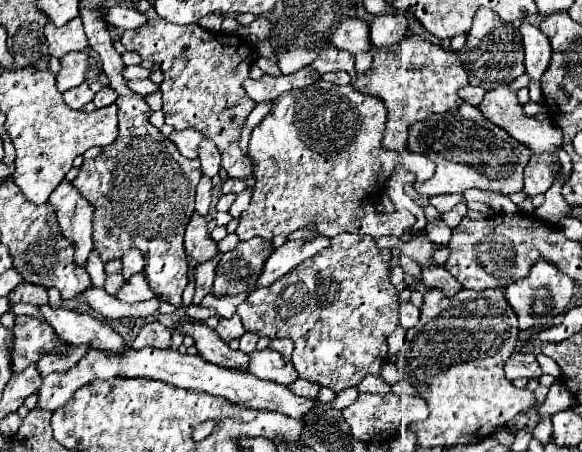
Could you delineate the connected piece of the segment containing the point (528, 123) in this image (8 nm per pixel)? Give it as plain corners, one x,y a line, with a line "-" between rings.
497,87
485,93
479,111
493,121
495,125
503,127
511,137
529,145
533,153
553,151
561,145
561,129
555,127
551,121
537,123
533,117
523,115
523,107
517,103
517,95
509,91
509,87

